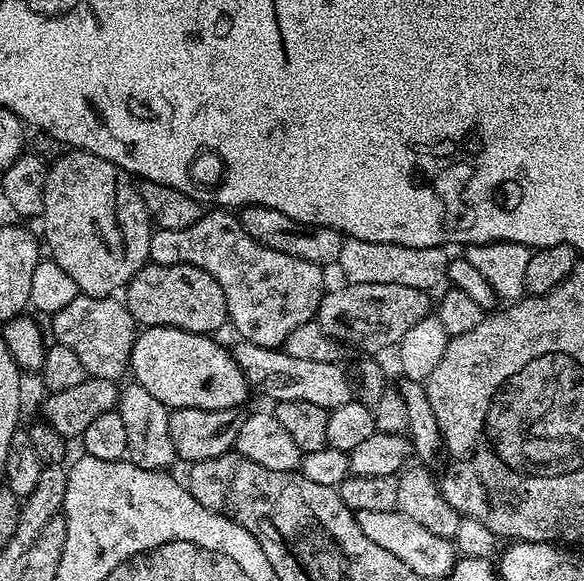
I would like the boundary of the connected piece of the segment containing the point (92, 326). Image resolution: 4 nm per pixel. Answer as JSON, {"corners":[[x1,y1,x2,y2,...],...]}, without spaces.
{"corners":[[78,293,71,305,65,305,51,316,53,323,53,343,71,349,83,364,86,376,95,379,120,380,121,374,129,371,131,349,139,334,139,324,117,297,92,299]]}

